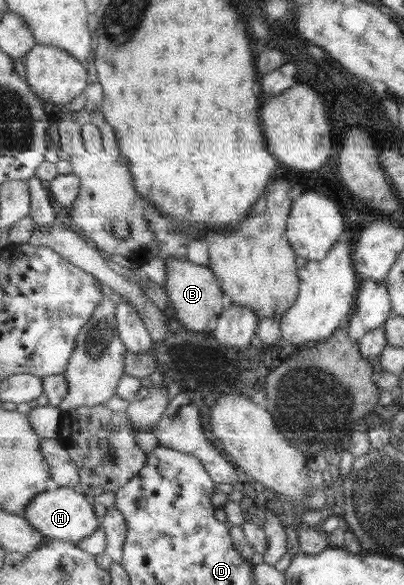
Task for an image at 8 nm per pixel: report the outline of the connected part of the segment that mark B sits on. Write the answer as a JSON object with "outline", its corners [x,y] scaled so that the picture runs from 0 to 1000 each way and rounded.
{"outline":[[[418,438],[408,444],[411,496],[431,528],[431,550],[446,561],[478,568],[512,566],[522,544],[540,544],[562,526],[564,511],[552,499],[547,480],[517,455],[498,455],[468,444]]]}

